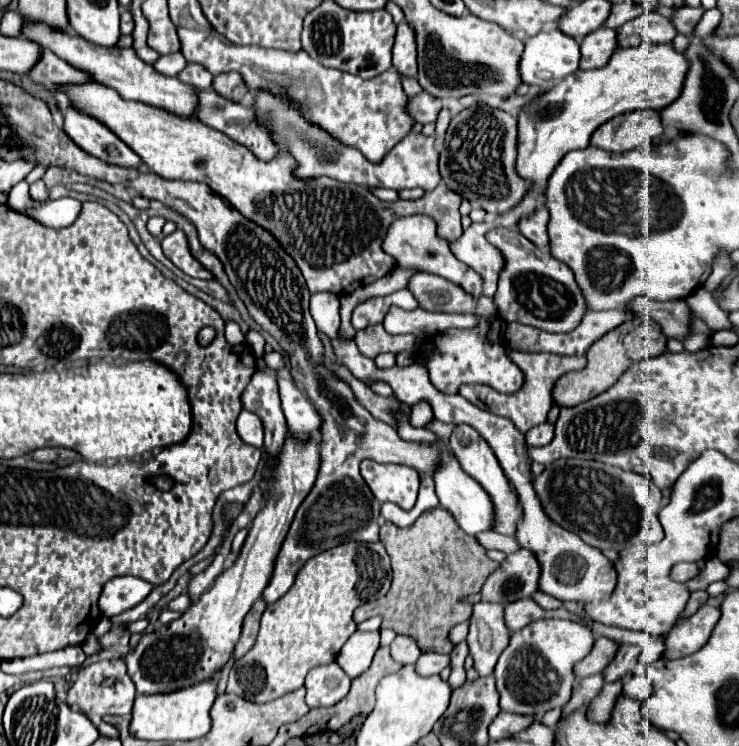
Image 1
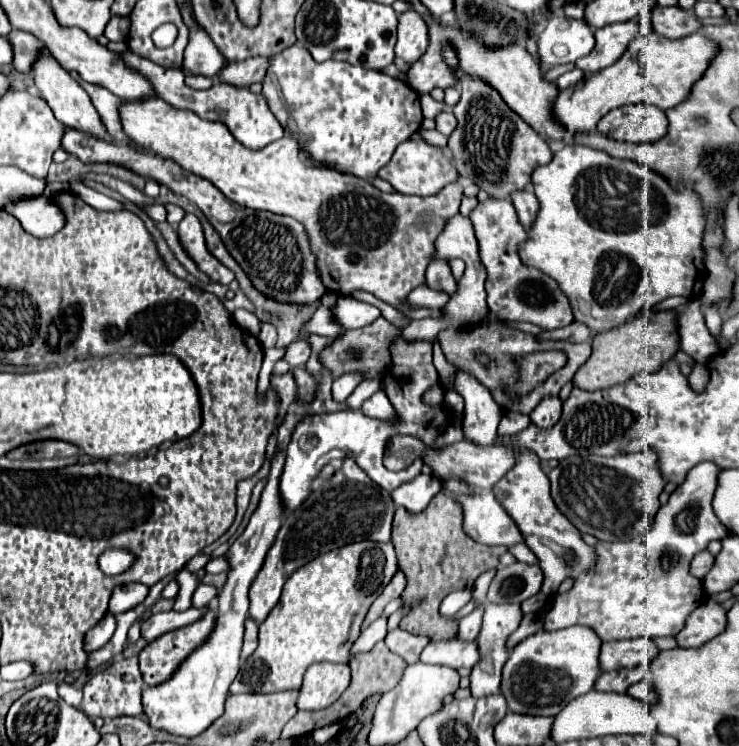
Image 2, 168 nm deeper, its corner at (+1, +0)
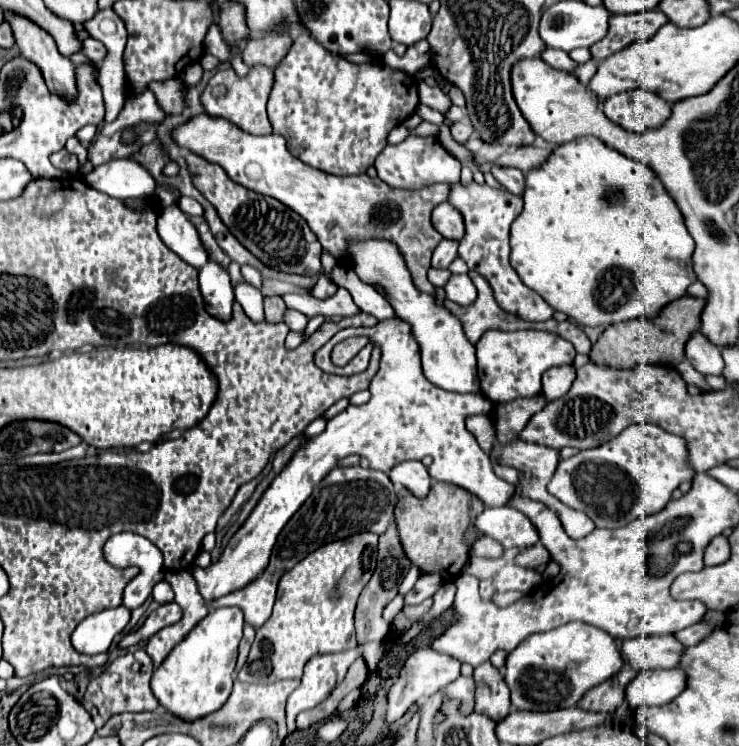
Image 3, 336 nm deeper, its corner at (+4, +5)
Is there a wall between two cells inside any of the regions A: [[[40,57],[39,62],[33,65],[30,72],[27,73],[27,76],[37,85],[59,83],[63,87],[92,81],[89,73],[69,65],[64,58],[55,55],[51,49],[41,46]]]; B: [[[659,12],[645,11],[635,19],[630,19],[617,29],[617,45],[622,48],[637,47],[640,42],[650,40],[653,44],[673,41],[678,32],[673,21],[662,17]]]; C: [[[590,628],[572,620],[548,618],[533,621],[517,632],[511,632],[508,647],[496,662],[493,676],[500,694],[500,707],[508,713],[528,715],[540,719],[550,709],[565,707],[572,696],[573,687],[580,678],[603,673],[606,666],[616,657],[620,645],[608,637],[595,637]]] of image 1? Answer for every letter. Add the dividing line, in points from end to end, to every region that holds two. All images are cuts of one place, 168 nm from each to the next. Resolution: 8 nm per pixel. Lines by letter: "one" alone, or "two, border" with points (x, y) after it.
A: one
B: one
C: two, border (596, 637), (589, 652), (573, 668), (573, 673), (578, 678)

